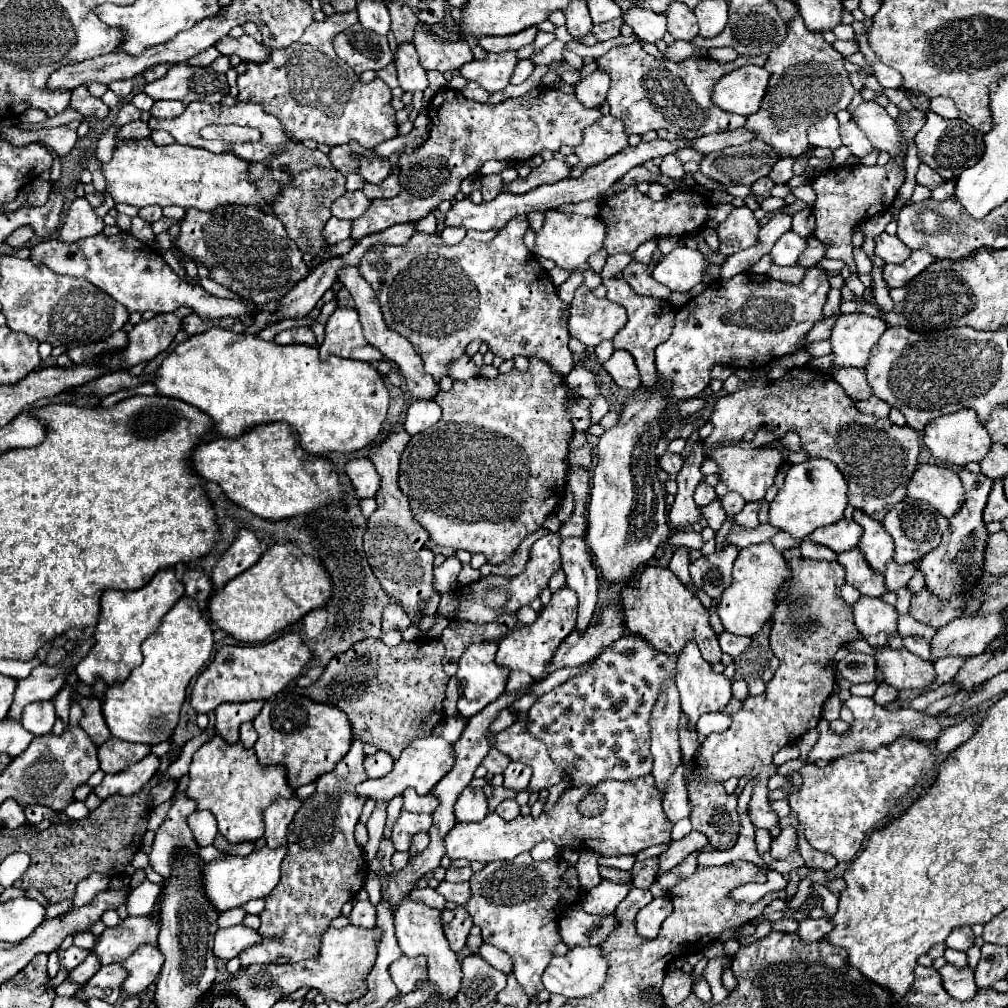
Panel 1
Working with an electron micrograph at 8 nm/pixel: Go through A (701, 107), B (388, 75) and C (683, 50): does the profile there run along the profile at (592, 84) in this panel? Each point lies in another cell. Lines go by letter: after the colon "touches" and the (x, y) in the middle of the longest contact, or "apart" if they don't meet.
A: touches (609, 81)
B: apart
C: apart

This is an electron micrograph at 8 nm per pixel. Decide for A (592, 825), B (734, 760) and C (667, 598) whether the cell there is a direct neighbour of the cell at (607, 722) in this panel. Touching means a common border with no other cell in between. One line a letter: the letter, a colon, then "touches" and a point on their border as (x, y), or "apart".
A: touches (608, 780)
B: apart
C: touches (651, 644)

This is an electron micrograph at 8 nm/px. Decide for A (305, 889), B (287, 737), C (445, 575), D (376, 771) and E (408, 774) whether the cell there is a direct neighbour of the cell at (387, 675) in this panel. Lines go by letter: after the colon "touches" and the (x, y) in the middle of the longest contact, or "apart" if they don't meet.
A: touches (361, 737)
B: touches (330, 705)
C: apart
D: touches (389, 754)
E: touches (409, 744)

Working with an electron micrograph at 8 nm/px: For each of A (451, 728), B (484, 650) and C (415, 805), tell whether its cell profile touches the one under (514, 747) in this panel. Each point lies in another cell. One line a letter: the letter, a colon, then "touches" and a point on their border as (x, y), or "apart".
A: apart
B: apart
C: apart

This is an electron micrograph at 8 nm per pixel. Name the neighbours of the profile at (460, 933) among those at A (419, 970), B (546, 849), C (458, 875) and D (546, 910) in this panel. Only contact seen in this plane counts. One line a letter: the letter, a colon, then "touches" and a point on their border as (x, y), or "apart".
A: apart
B: apart
C: apart
D: touches (469, 914)

